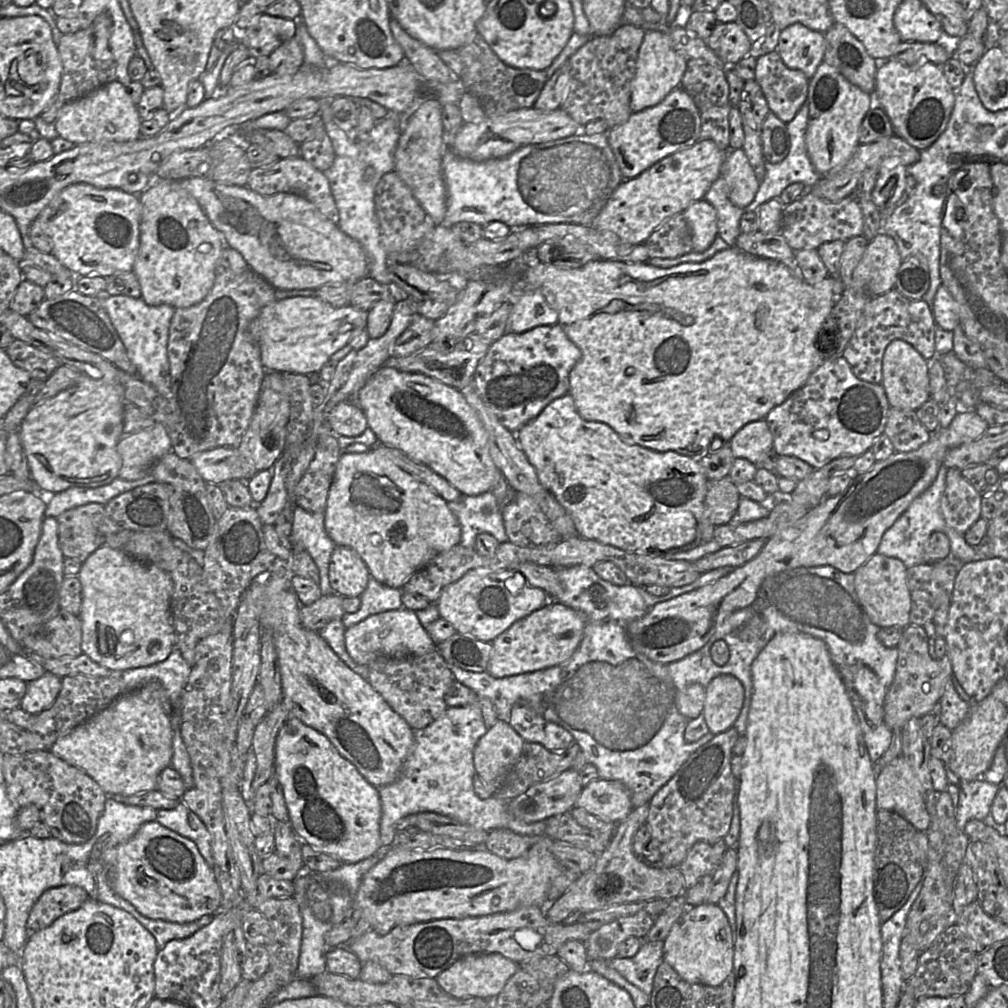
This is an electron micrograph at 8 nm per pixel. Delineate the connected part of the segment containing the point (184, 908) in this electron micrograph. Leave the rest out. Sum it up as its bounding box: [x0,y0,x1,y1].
[101,820,221,923]

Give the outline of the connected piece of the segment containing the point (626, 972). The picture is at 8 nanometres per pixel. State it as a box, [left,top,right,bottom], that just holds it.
[608,941,663,995]

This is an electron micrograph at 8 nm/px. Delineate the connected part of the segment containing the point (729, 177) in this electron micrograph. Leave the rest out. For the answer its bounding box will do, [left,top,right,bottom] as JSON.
[721,148,760,208]

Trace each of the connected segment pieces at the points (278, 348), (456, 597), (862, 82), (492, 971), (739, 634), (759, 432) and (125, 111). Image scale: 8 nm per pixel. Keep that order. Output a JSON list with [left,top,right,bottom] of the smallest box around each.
[[250,296,368,375],[436,568,549,643],[824,22,877,94],[436,953,519,999],[667,566,897,764],[729,419,773,465],[54,80,141,145]]

